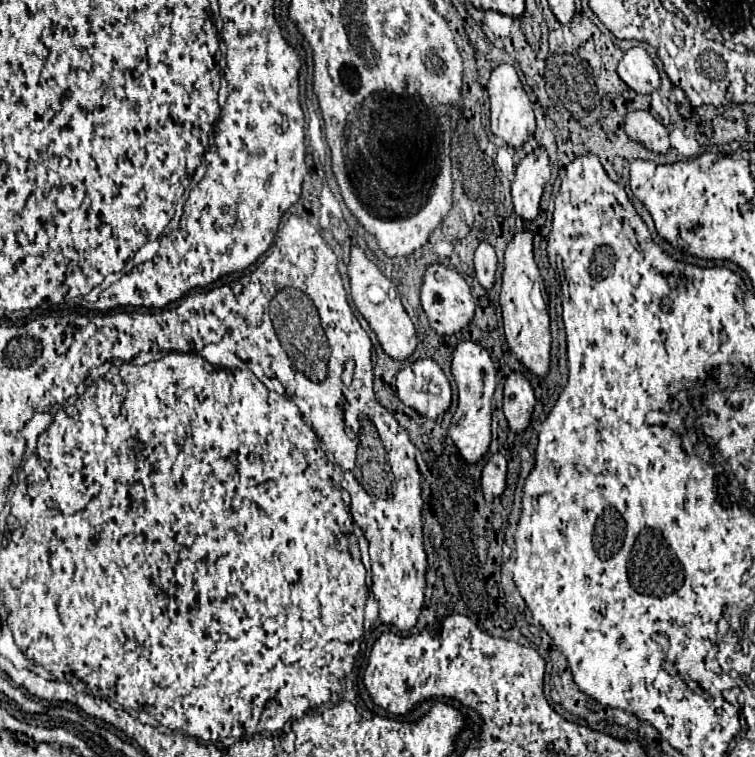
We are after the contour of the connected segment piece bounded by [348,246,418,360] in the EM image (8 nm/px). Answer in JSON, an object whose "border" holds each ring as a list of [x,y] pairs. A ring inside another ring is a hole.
{"border":[[[352,246],[350,252],[350,266],[348,266],[348,276],[350,276],[350,288],[352,288],[352,300],[354,306],[358,308],[358,312],[368,320],[370,328],[376,332],[376,338],[382,346],[382,350],[394,358],[394,360],[406,360],[412,356],[412,352],[416,350],[416,330],[414,324],[410,320],[410,316],[406,314],[400,298],[398,298],[398,290],[396,284],[392,284],[378,268],[376,264],[372,264],[364,250],[360,246]]]}

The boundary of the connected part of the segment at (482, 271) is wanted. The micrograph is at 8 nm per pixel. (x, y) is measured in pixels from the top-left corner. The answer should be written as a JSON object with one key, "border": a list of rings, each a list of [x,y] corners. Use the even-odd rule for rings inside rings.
{"border":[[[482,242],[474,256],[474,268],[476,278],[484,290],[490,290],[494,286],[494,274],[496,274],[496,252],[490,244]]]}

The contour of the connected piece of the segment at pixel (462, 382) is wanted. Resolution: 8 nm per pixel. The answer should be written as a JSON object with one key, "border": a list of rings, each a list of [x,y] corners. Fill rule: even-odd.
{"border":[[[460,342],[452,356],[452,374],[458,384],[458,408],[452,416],[450,424],[450,438],[454,440],[456,448],[460,450],[462,458],[470,464],[482,460],[490,446],[490,400],[496,388],[496,368],[490,360],[490,354],[476,342]]]}

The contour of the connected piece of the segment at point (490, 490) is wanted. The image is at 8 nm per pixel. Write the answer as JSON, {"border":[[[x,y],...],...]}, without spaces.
{"border":[[[494,454],[488,458],[482,472],[482,492],[486,502],[492,502],[496,496],[504,492],[506,486],[506,458],[502,454]]]}

